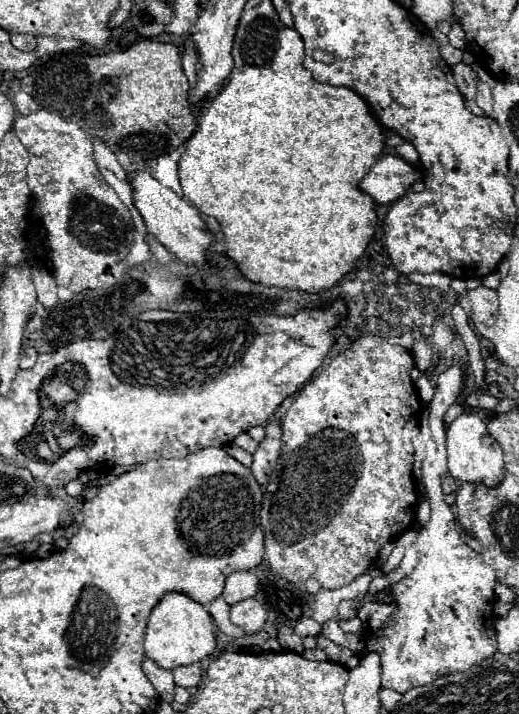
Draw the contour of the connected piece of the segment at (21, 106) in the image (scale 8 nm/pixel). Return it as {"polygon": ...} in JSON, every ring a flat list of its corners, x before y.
{"polygon":[[17,94,13,102,15,102,15,108,17,108,19,114,29,114,29,112,35,110,35,102,29,94]]}

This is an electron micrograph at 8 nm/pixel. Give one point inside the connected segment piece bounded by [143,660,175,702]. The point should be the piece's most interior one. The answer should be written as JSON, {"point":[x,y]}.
{"point":[162,681]}

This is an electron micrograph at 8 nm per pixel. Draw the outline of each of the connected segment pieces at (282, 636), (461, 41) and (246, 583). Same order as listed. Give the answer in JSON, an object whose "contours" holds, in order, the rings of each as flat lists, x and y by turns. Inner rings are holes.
{"contours":[[[285,624,279,626,277,628,277,640,279,640,281,648,287,650,287,652,303,652,301,636,297,636,291,626,285,626]],[[453,26,453,28,451,28,451,32,449,32,449,42,451,42,451,46,457,48,457,50,463,50,463,48,465,48,465,34,463,34,463,30,461,30,459,26]],[[237,570,227,576,223,598,227,604,235,604,243,598,252,598,259,589,259,581,251,570]]]}

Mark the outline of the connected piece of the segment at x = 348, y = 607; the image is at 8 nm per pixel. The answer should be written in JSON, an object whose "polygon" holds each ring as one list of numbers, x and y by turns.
{"polygon":[[343,600,339,604,339,616,341,618,353,618,353,616,357,616,357,612,359,612,359,606,353,600]]}

